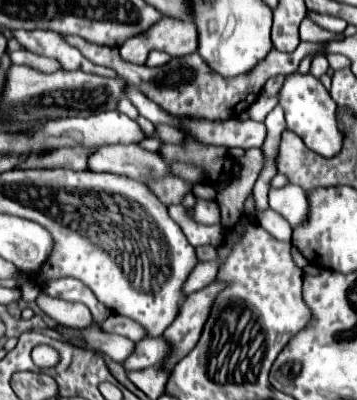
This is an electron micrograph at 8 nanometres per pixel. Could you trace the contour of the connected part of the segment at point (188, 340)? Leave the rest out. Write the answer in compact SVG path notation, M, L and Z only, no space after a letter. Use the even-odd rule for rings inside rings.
M213 282L207 288L203 288L195 294L189 294L181 302L179 316L163 332L167 336L167 340L171 340L171 344L175 344L175 356L171 356L171 360L167 360L167 364L163 364L163 368L167 368L167 372L171 372L175 368L175 364L195 348L195 344L201 336L203 324L209 316L211 304L221 288L223 288L221 284Z

